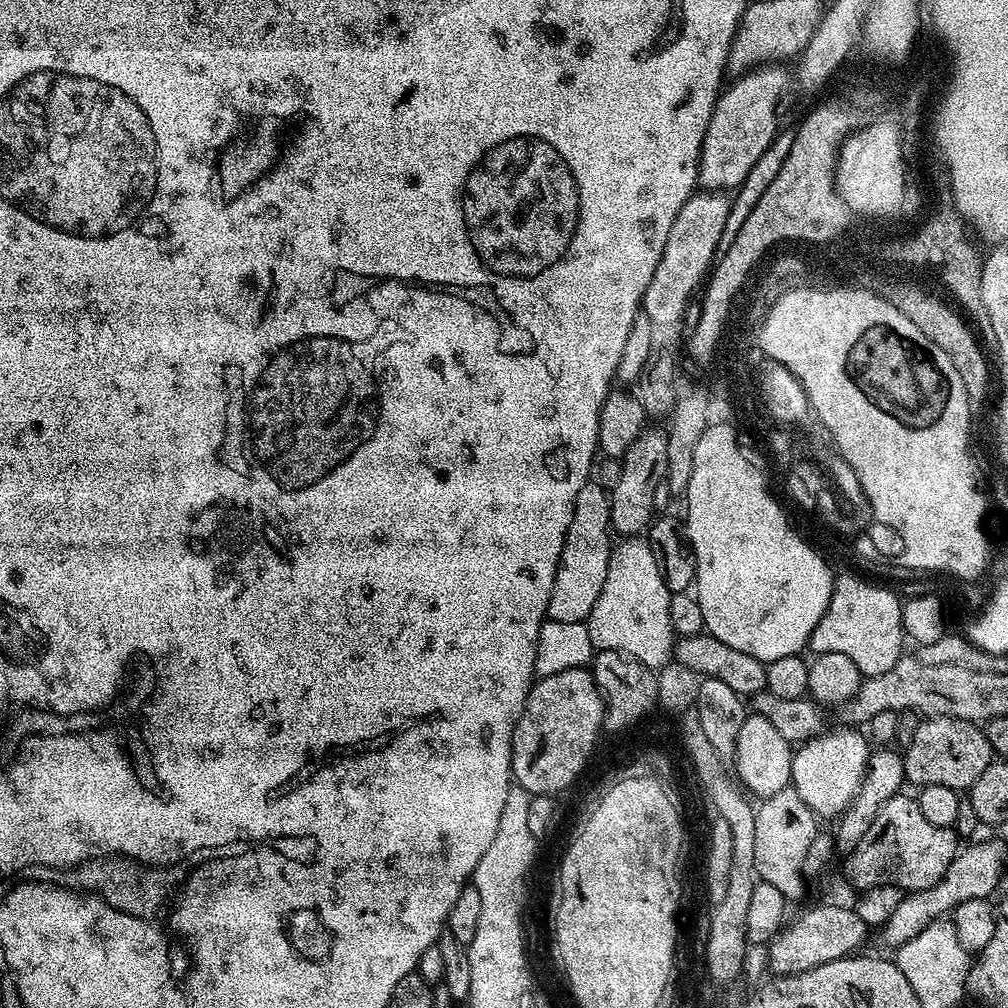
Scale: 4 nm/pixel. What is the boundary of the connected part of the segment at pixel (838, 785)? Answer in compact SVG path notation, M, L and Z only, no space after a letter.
M836 726L836 729L825 730L819 736L804 741L792 753L792 783L796 793L803 798L806 806L817 814L823 814L827 808L833 808L836 814L843 813L848 804L856 796L860 784L864 781L864 771L868 765L870 741L863 731L852 726Z

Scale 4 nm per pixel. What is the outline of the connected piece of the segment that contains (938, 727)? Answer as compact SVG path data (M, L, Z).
M949 716L921 719L913 741L903 749L904 778L909 785L950 786L957 790L971 789L974 782L994 762L992 744L987 731L979 723Z

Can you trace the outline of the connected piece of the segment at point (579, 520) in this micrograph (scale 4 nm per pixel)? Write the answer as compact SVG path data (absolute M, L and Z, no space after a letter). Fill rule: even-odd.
M589 480L585 483L582 490L575 496L575 510L570 530L567 531L563 542L563 550L560 554L558 570L554 578L554 590L550 590L547 619L554 622L578 622L583 624L593 610L594 602L598 600L598 594L601 593L602 586L605 585L607 563L610 562L612 552L612 531L608 497L609 493L606 489L595 480Z

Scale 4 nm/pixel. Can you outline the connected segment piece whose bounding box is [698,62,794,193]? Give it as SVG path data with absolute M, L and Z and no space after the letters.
M769 62L735 77L732 85L716 97L710 124L706 126L706 138L700 151L698 184L709 192L727 193L736 188L756 168L764 151L776 136L776 103L794 84L793 77L780 62Z

